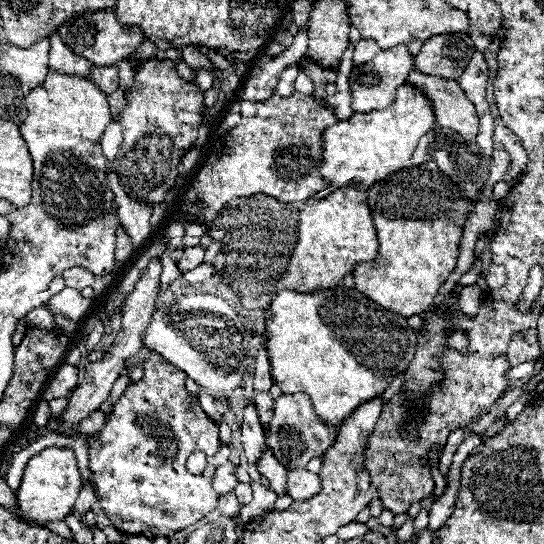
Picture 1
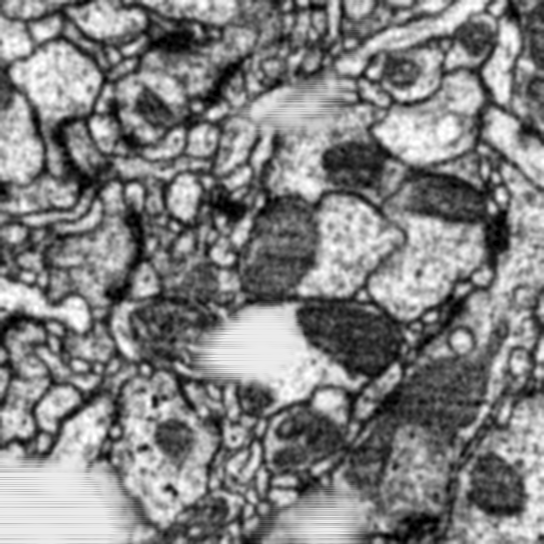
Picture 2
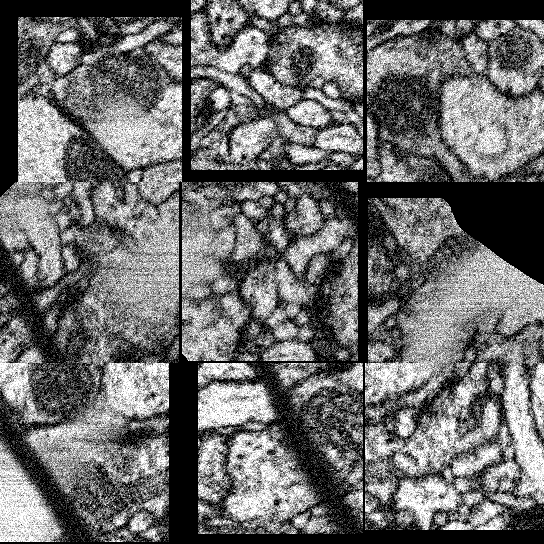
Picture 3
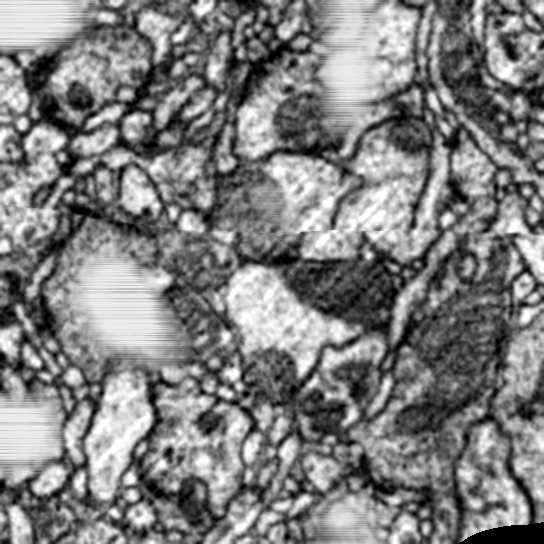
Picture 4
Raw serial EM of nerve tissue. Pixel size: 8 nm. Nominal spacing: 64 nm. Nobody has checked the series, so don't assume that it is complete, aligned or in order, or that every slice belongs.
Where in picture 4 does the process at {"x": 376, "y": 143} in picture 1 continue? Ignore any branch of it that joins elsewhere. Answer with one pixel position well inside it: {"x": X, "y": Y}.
{"x": 382, "y": 64}

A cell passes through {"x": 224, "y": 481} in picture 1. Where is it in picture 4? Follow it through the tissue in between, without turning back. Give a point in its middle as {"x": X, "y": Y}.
{"x": 284, "y": 424}

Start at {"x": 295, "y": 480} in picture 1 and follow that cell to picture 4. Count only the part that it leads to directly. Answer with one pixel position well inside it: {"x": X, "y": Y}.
{"x": 320, "y": 470}

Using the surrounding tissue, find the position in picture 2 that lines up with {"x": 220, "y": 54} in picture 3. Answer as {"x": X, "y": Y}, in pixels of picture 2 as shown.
{"x": 93, "y": 163}

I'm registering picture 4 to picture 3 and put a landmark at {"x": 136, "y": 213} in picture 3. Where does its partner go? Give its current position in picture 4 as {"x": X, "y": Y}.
{"x": 15, "y": 220}

